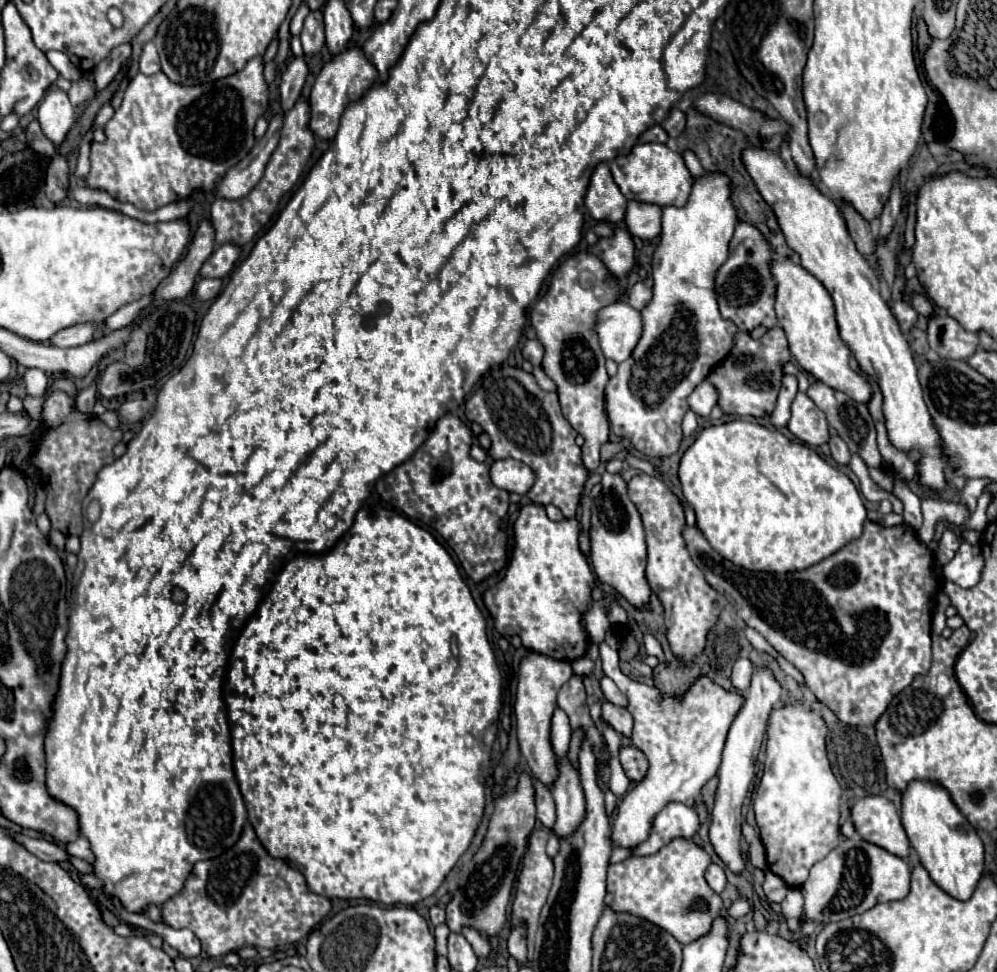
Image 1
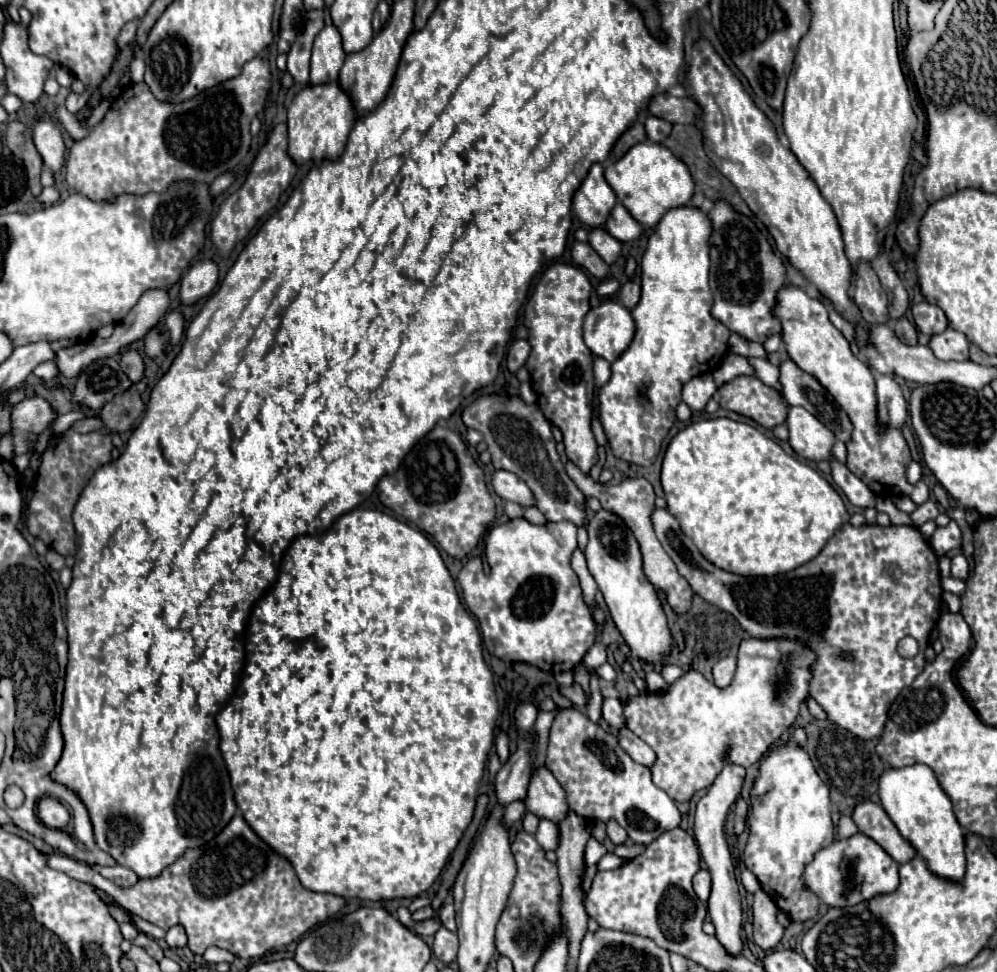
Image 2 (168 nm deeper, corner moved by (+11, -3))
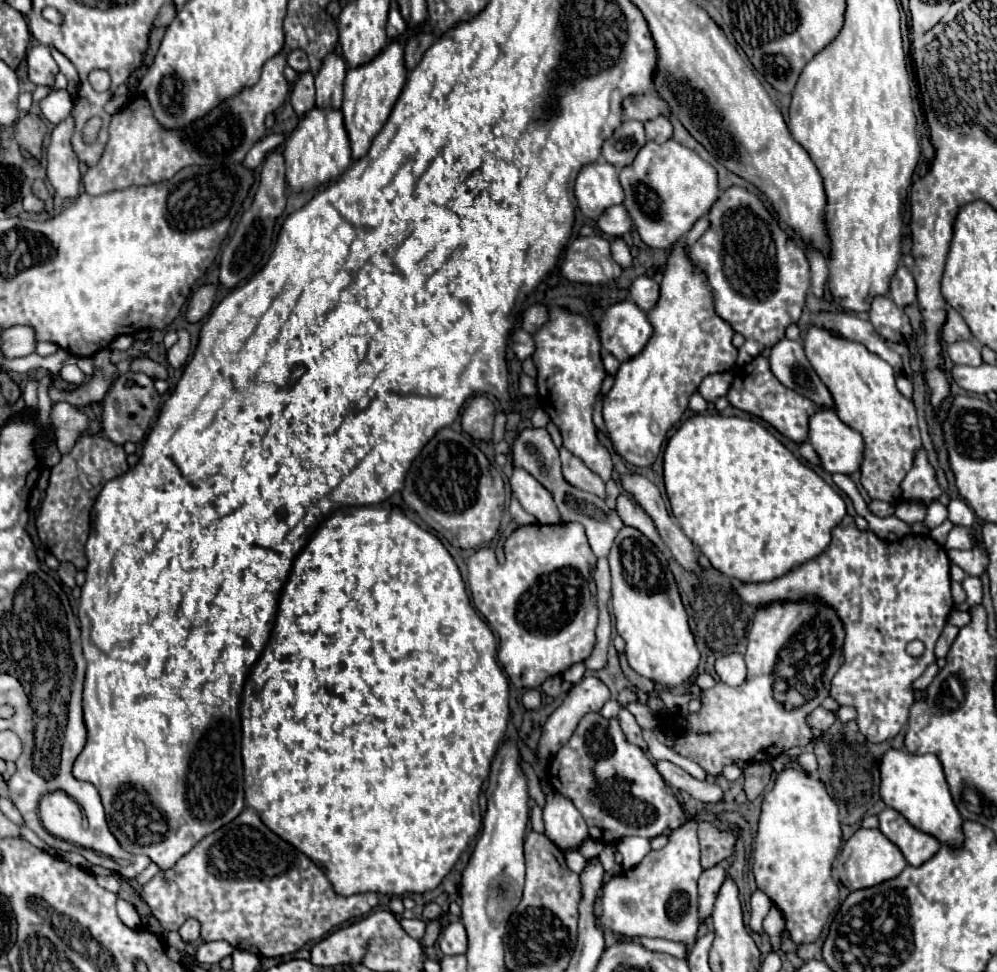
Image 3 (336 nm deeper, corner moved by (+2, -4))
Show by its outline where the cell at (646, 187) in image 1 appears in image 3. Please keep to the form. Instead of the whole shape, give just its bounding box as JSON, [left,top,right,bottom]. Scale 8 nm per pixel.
[619,139,719,249]

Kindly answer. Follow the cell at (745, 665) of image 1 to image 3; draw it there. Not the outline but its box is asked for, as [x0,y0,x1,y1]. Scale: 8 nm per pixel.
[715,653,745,687]

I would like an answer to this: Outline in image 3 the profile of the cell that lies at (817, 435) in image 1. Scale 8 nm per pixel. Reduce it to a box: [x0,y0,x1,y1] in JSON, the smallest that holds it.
[809,409,863,475]

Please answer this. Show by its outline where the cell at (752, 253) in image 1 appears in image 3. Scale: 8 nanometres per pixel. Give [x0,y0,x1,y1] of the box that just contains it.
[689,187,811,365]

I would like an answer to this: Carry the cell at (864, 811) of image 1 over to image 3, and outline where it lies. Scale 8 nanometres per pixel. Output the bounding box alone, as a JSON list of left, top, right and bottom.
[877,807,941,867]

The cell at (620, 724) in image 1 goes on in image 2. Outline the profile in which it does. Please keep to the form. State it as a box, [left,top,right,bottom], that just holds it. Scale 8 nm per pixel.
[618,728,656,768]

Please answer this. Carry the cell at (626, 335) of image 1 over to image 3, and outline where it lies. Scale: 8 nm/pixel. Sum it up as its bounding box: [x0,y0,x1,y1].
[597,301,653,361]

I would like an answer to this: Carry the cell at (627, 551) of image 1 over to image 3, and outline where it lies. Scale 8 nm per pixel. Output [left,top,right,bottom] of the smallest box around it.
[607,527,699,687]

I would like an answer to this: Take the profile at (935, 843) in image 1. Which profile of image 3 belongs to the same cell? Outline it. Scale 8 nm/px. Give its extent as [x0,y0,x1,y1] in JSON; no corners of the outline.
[881,749,963,849]

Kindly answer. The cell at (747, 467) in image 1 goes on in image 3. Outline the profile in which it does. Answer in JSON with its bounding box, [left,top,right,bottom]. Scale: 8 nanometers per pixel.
[663,413,845,583]

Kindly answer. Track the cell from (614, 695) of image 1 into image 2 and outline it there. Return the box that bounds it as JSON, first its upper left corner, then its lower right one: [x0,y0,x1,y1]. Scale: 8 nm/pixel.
[602,698,626,730]

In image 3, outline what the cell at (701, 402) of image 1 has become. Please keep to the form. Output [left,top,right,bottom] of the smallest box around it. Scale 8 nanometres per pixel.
[699,373,731,401]

